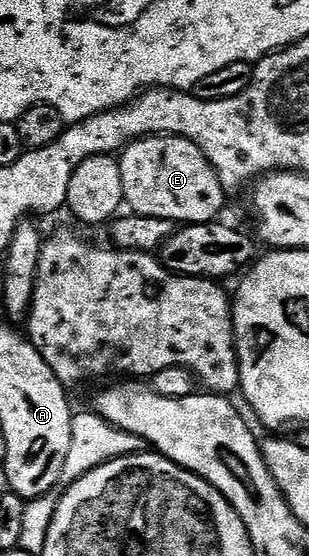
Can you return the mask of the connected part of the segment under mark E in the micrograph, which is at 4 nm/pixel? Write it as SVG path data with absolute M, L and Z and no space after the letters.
M172 136L139 138L120 151L119 161L123 172L125 206L132 213L155 216L178 224L211 222L222 217L221 209L227 197L225 185L219 180L217 170L207 160L207 156L191 140Z

